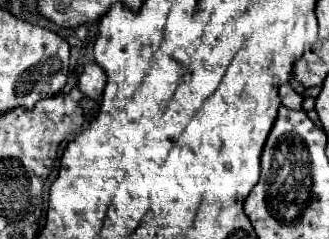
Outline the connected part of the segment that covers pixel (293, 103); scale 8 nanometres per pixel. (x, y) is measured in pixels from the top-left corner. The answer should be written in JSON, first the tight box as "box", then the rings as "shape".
{"box":[279,83,303,109],"shape":[[[285,83],[285,85],[279,89],[279,95],[281,95],[281,101],[283,101],[285,107],[289,107],[289,109],[301,109],[303,97],[301,97],[299,93],[295,93],[289,83]]]}

